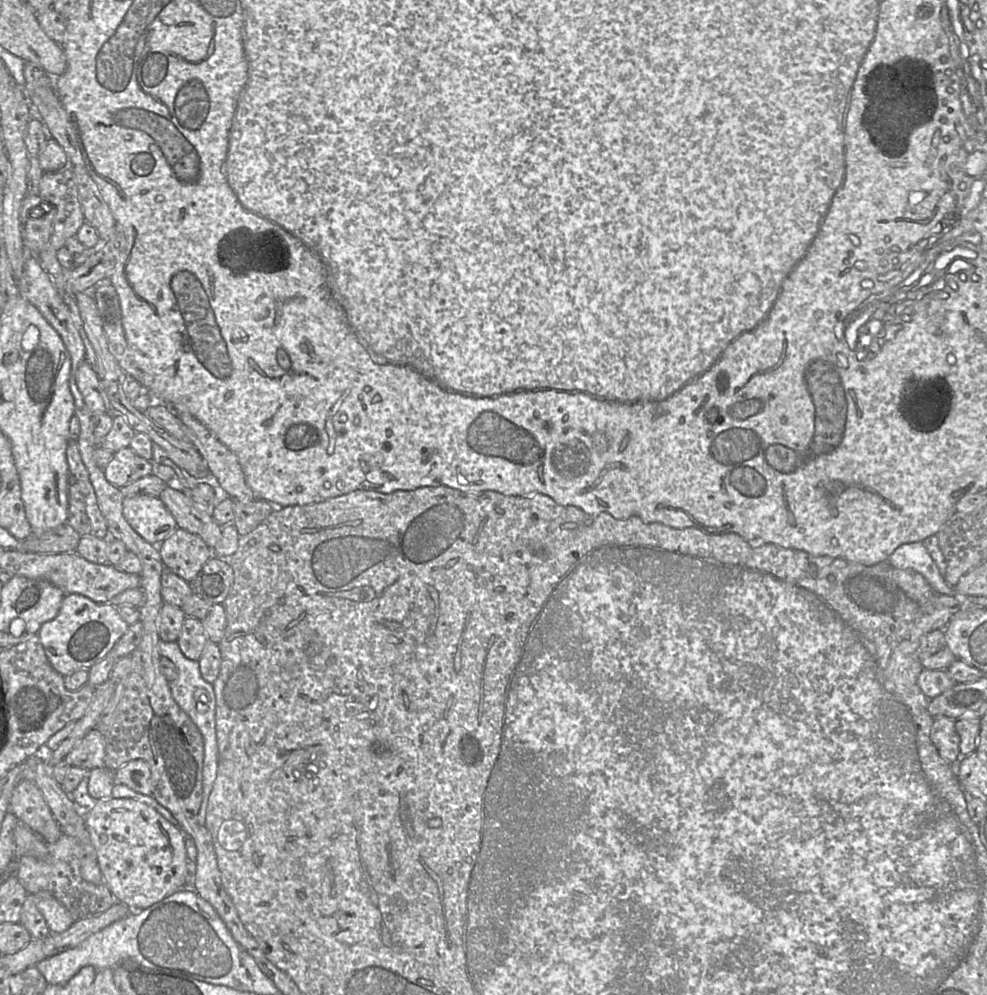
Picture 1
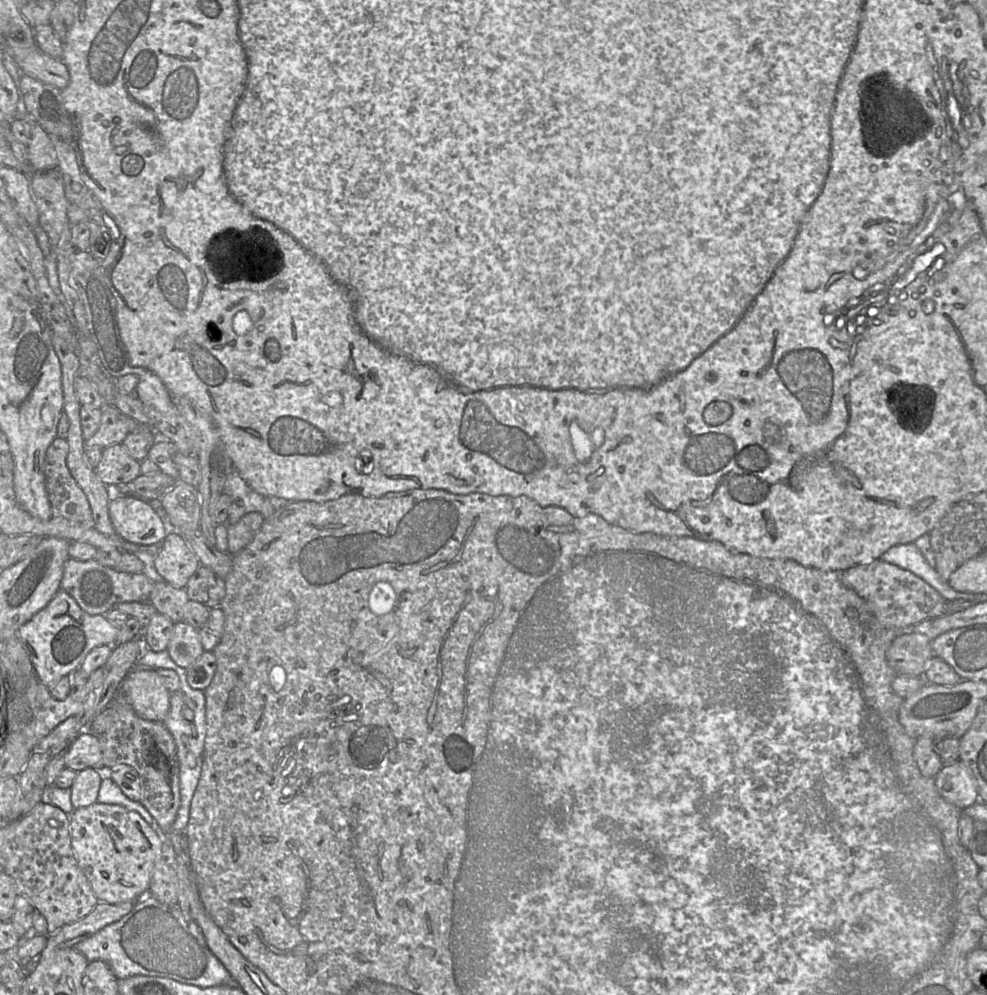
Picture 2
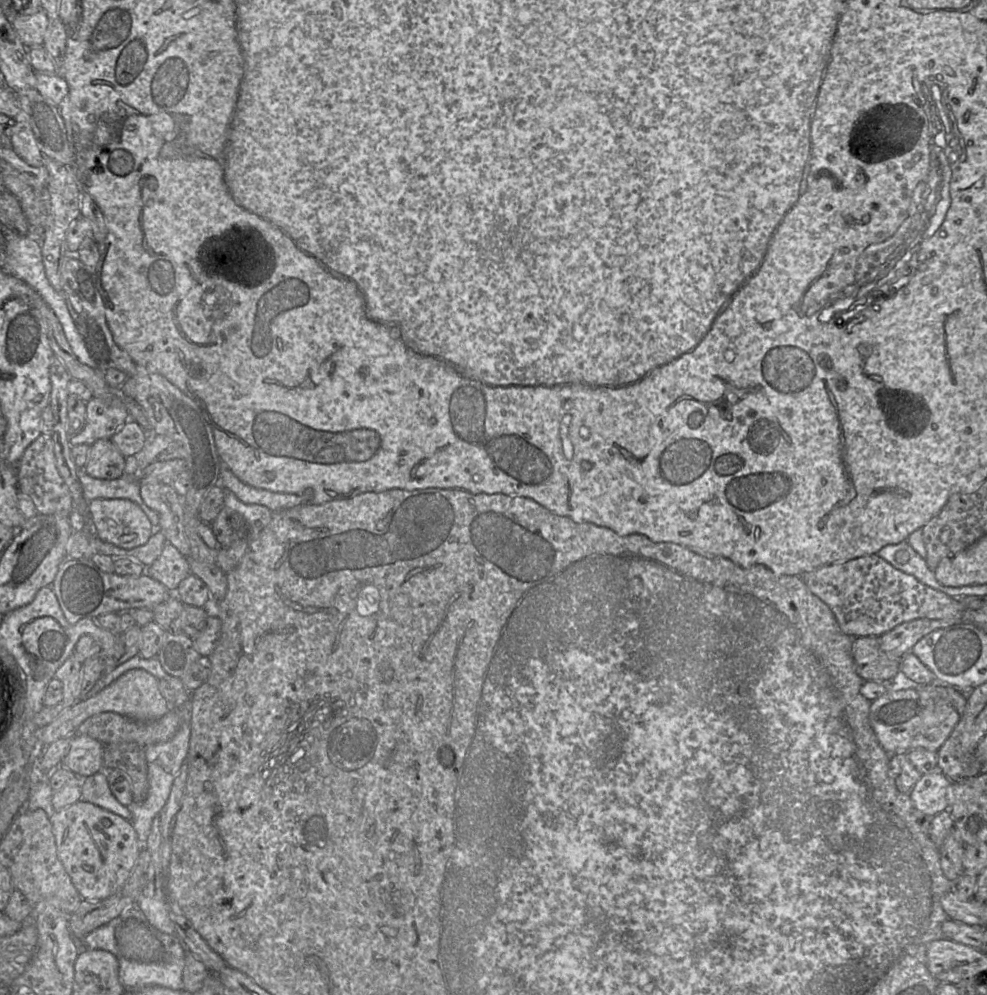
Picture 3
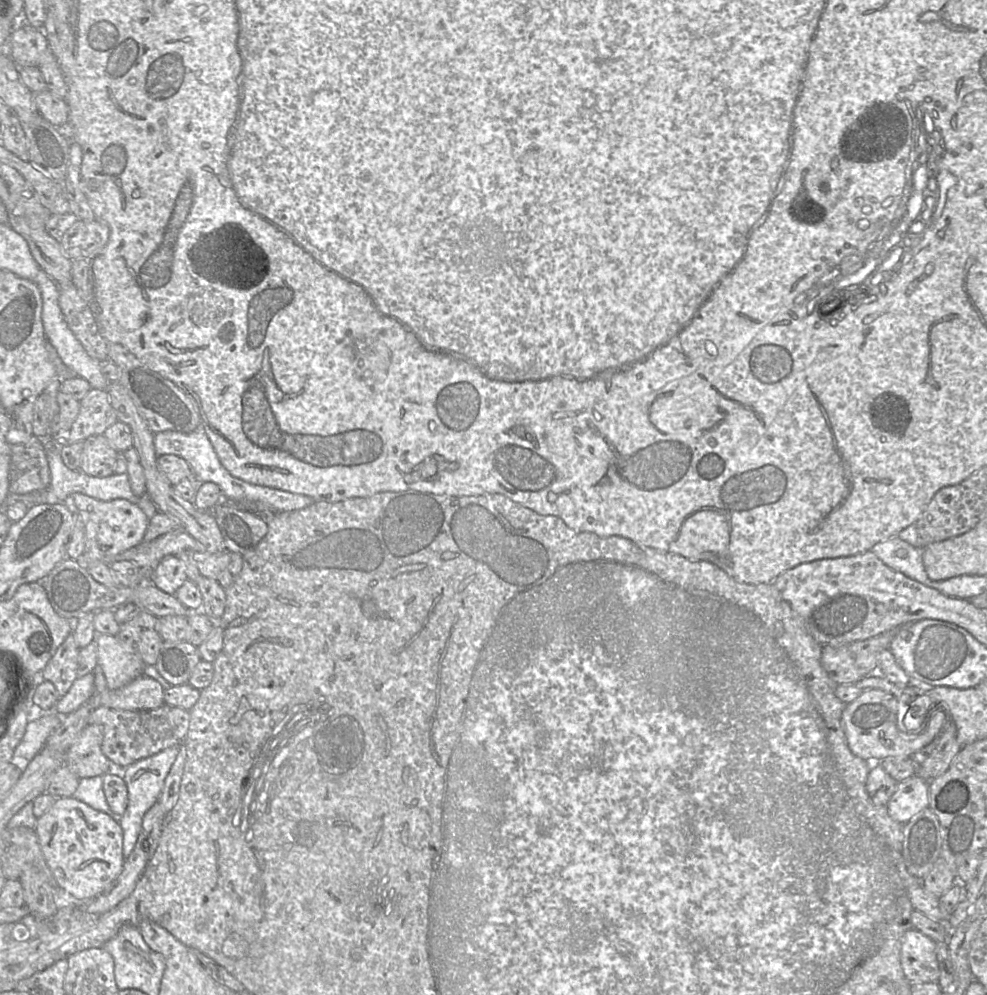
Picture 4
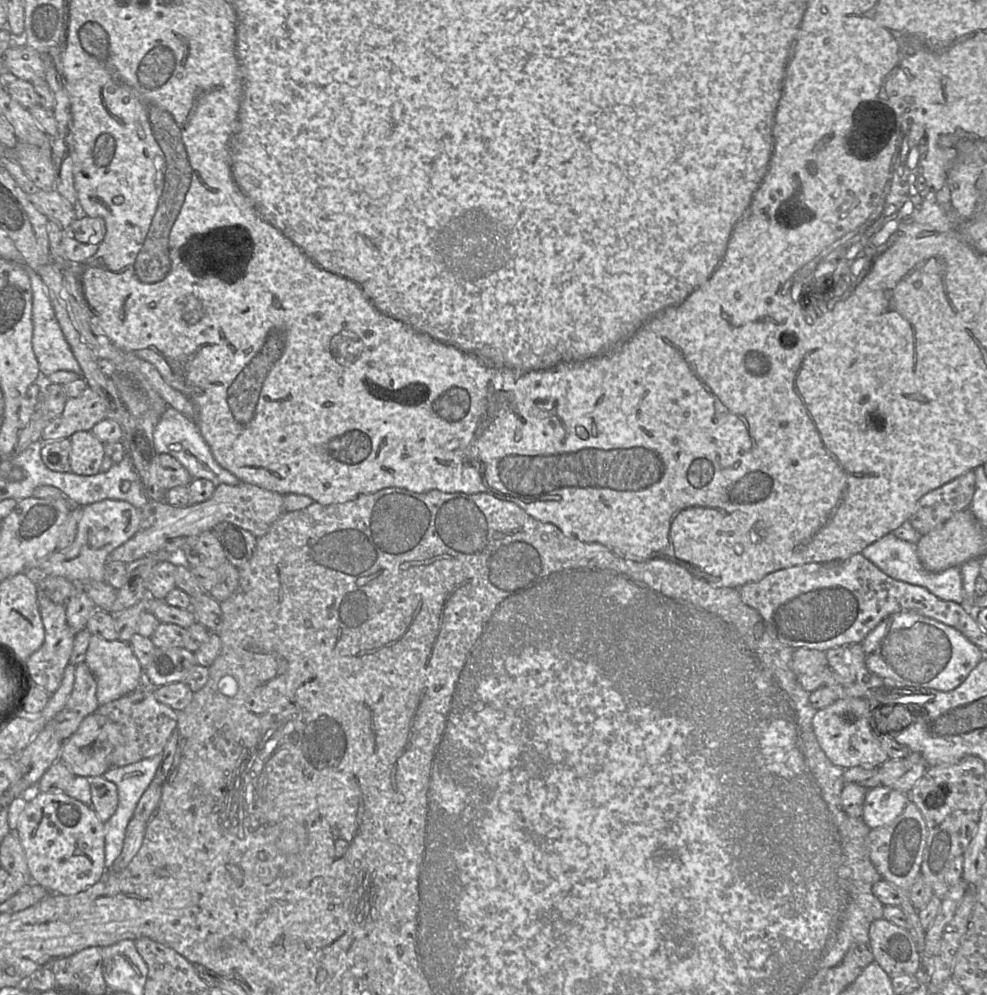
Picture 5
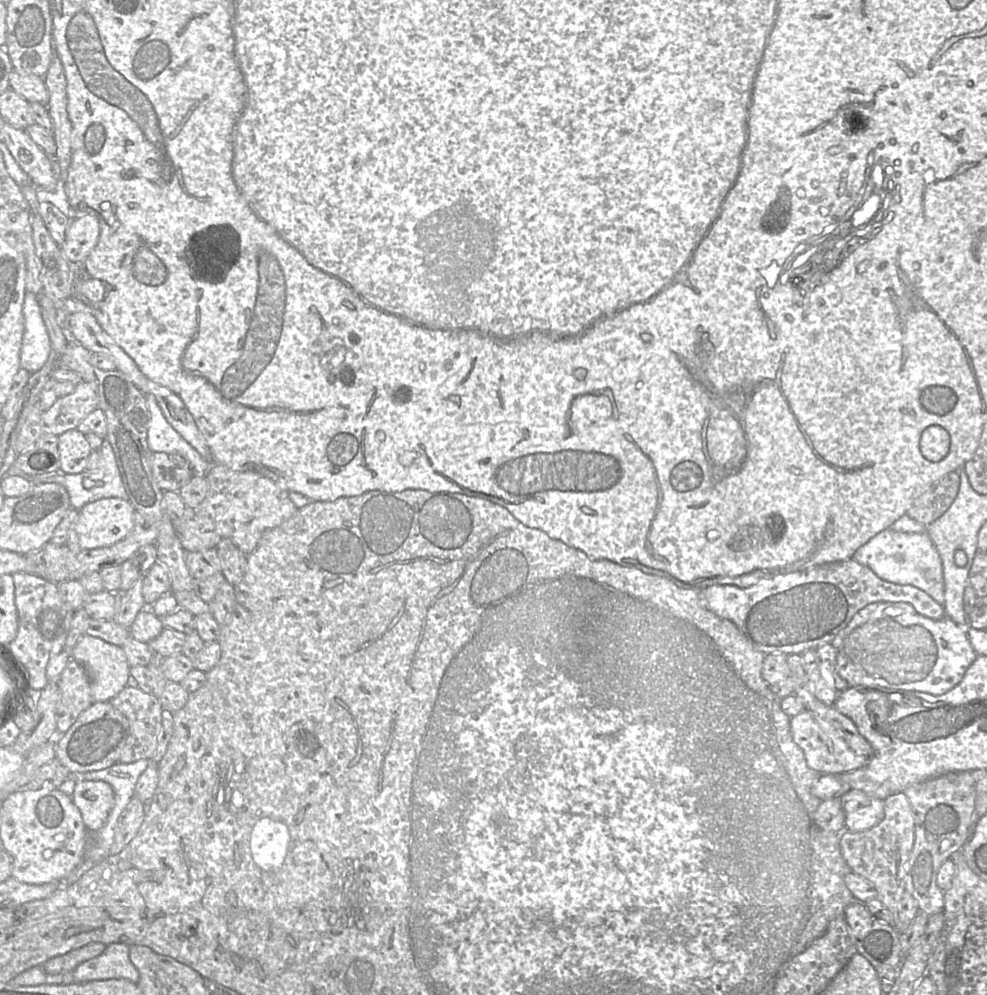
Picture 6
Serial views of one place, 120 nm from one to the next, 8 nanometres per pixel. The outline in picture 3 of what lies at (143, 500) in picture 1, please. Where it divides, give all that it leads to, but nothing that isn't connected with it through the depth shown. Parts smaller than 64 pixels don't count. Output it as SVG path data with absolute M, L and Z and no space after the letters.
M123 498L88 501L87 519L95 536L123 549L144 545L156 529L137 503Z

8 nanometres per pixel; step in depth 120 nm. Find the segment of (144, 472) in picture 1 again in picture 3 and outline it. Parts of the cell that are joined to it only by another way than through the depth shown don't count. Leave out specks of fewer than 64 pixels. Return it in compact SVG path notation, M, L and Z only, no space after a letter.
M99 439L89 445L84 471L90 476L112 480L124 475L126 457L109 439Z

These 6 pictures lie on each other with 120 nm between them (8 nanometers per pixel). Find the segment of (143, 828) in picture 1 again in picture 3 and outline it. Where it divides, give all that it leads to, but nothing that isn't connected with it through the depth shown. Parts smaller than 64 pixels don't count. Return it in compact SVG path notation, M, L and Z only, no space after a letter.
M84 800L50 817L57 855L84 901L116 894L127 881L142 848L131 821Z

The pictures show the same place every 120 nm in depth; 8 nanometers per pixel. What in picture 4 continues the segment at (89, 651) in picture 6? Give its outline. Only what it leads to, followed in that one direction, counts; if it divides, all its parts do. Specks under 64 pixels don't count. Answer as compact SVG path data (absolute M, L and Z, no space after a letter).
M94 633L97 667L102 671L108 690L116 690L143 675L144 662L136 650L126 647L117 636Z

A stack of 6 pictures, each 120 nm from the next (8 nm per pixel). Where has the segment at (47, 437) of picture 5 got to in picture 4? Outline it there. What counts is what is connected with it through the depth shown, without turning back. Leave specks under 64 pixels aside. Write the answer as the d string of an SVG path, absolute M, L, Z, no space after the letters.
M91 387L79 403L79 413L71 428L52 437L55 446L68 446L93 435L103 435L108 427L118 421L106 390Z

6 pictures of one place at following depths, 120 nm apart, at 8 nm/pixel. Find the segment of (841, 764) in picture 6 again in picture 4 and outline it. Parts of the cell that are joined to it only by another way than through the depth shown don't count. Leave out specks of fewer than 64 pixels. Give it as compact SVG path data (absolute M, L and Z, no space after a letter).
M880 689L863 690L858 698L846 704L842 714L843 730L851 752L867 762L880 762L886 758L909 757L929 745L940 733L945 723L949 720L949 717L944 710L940 710L930 716L926 722L922 722L922 719L925 719L925 714L920 714L919 723L910 717L910 712L914 706L915 704L909 706L904 716L903 725L905 731L902 731L898 727L898 699L892 694Z

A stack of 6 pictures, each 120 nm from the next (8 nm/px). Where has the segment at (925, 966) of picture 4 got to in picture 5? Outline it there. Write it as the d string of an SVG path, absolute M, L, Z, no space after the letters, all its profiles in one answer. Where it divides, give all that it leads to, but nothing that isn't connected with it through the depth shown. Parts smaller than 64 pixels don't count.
M884 918L870 924L869 947L874 962L890 977L916 975L922 969L922 954L912 934Z

